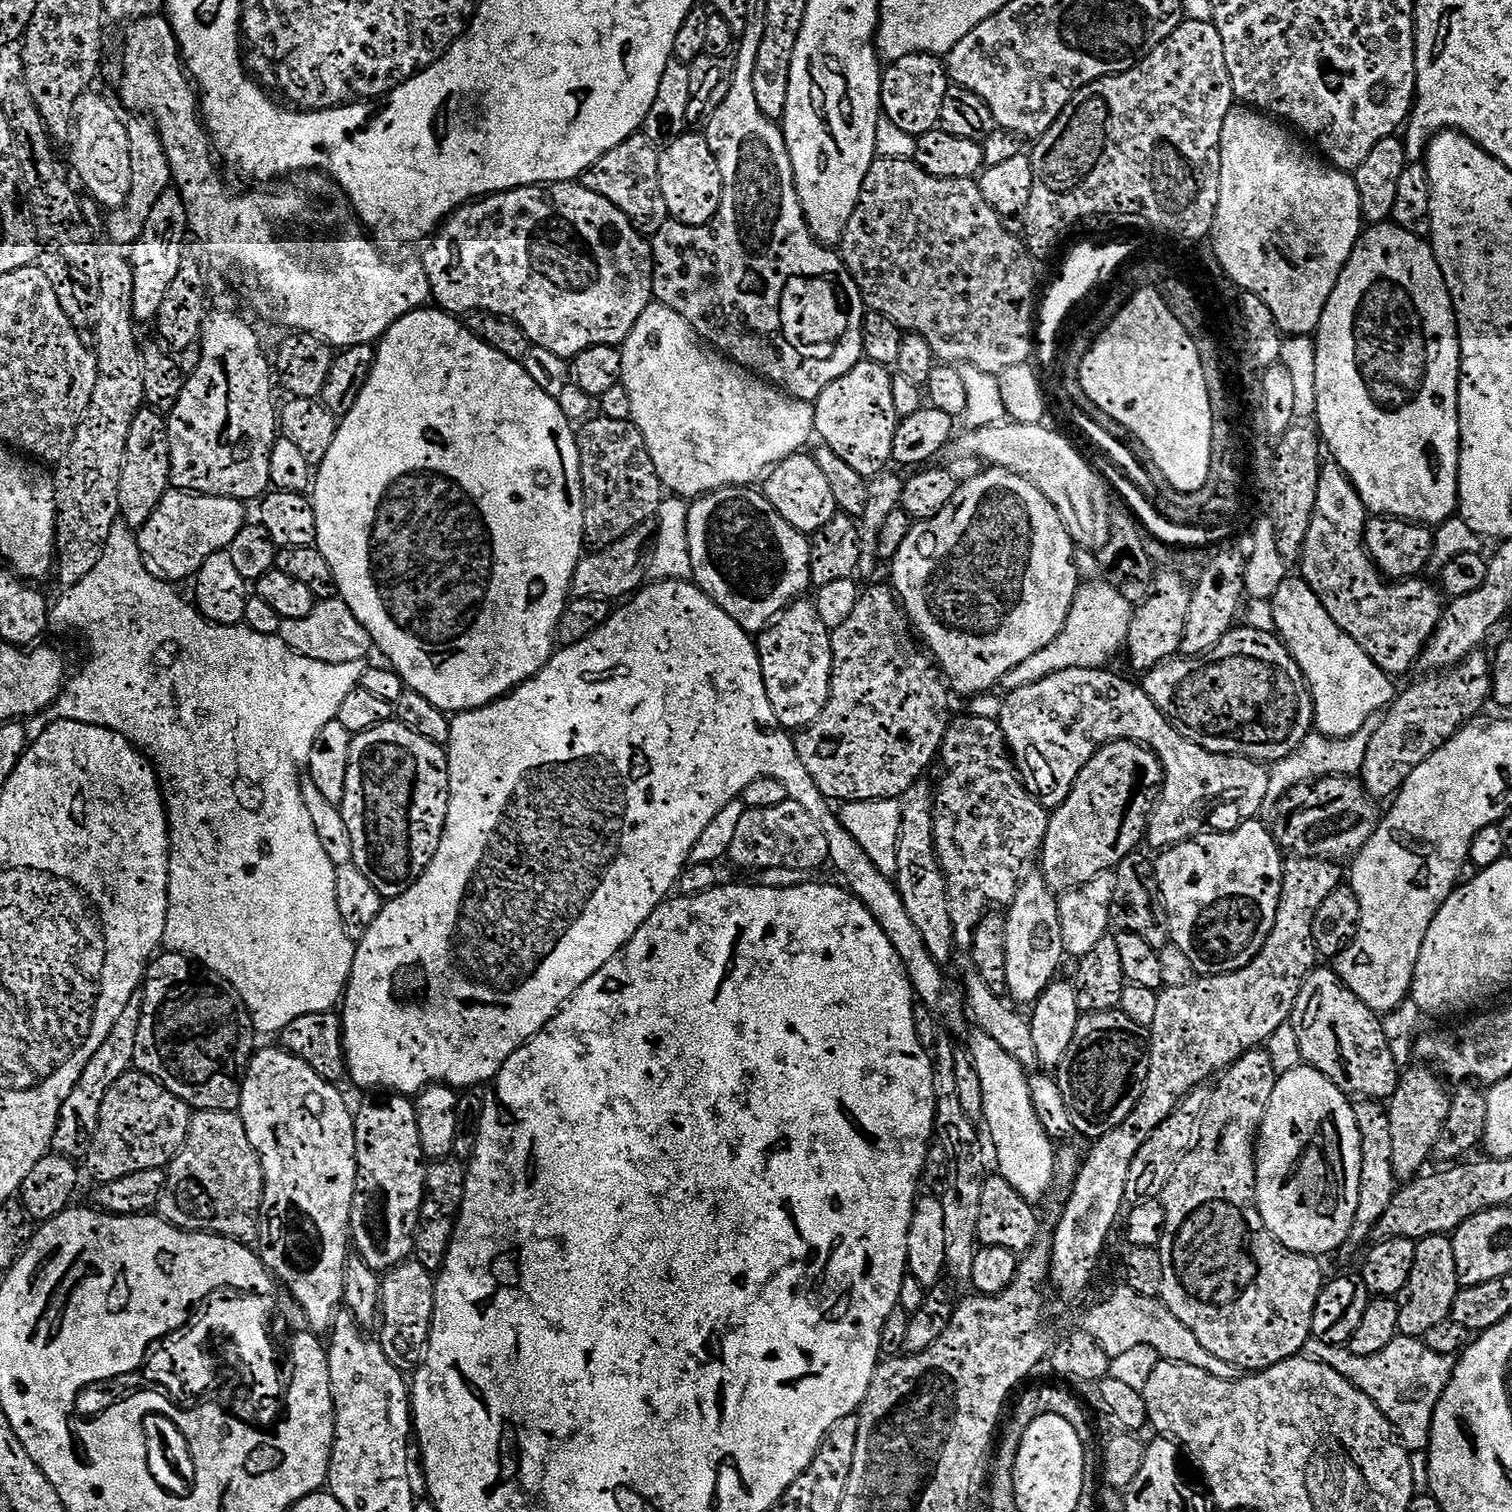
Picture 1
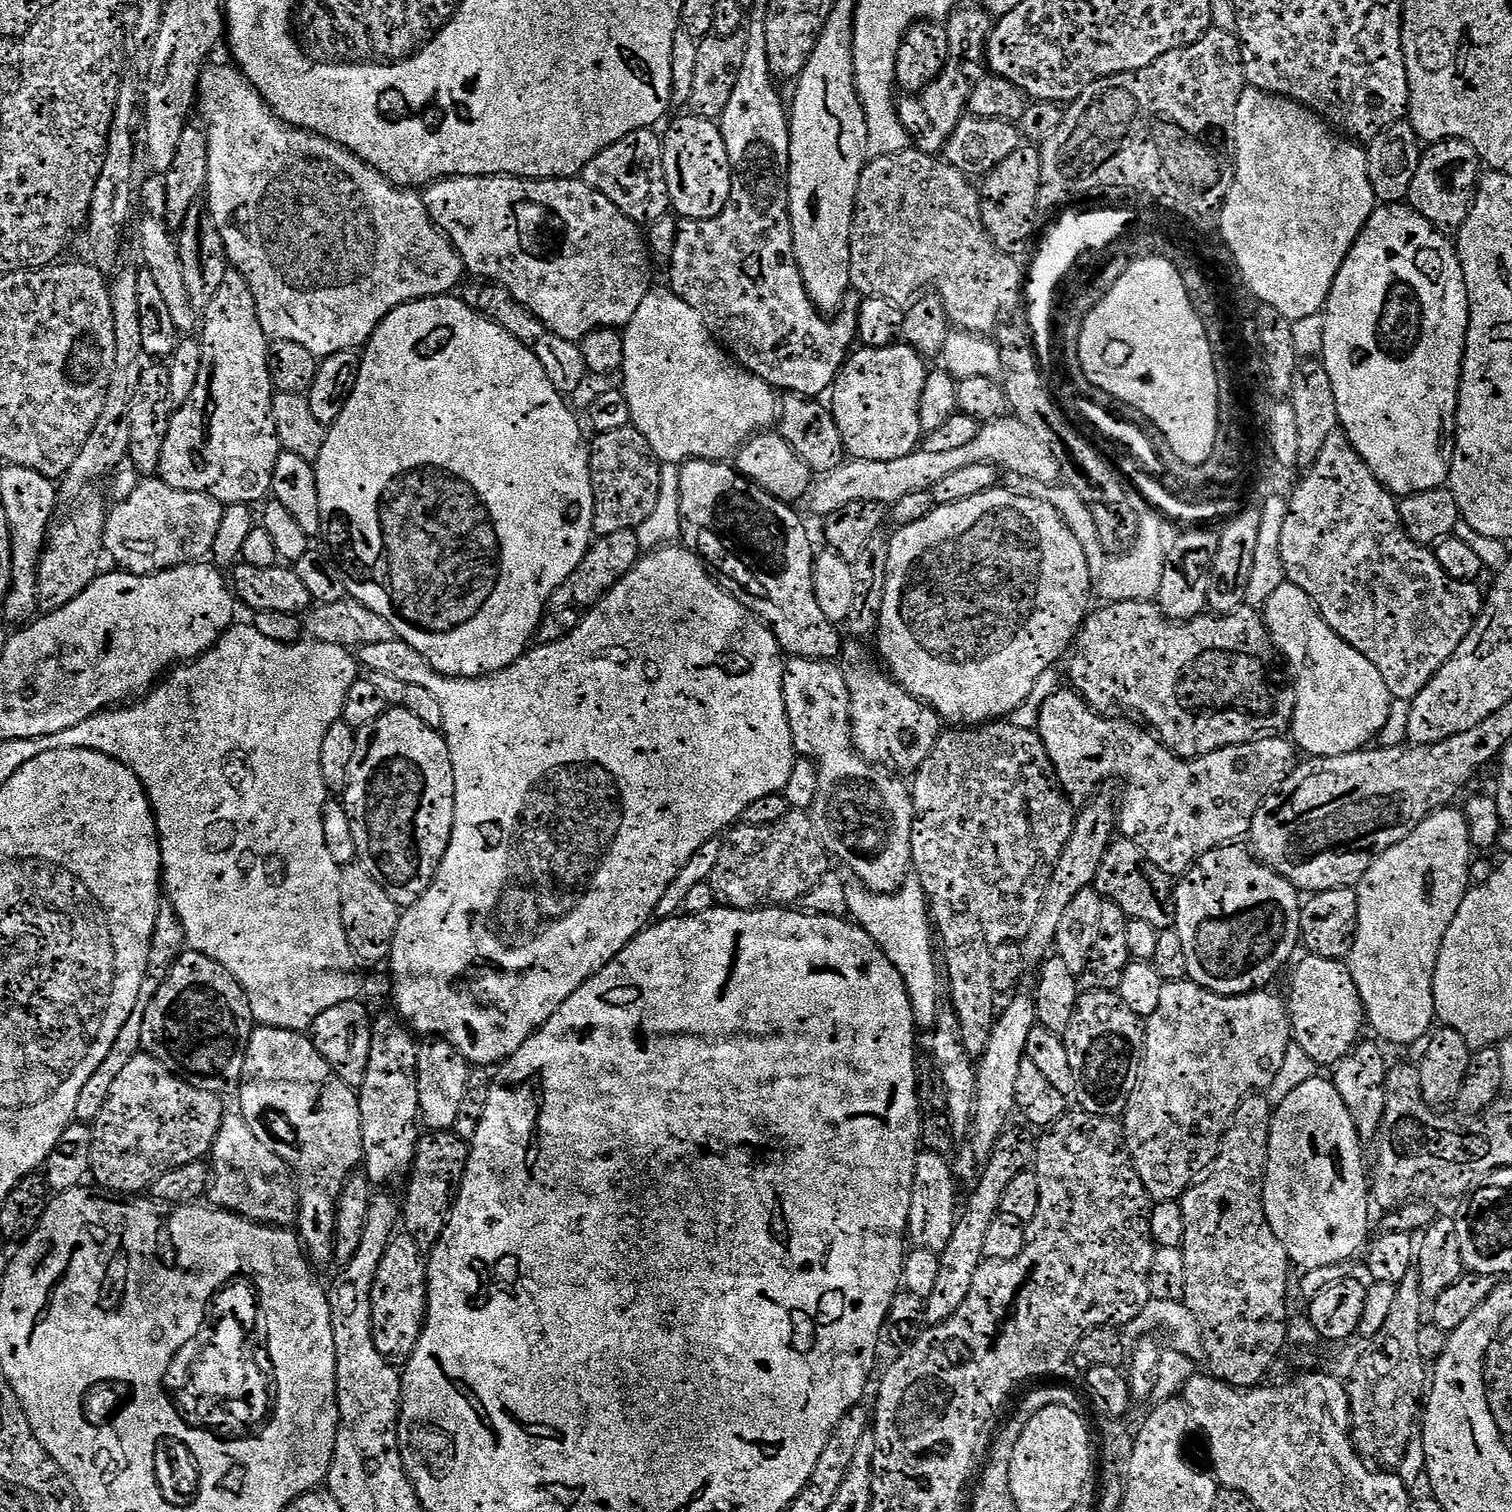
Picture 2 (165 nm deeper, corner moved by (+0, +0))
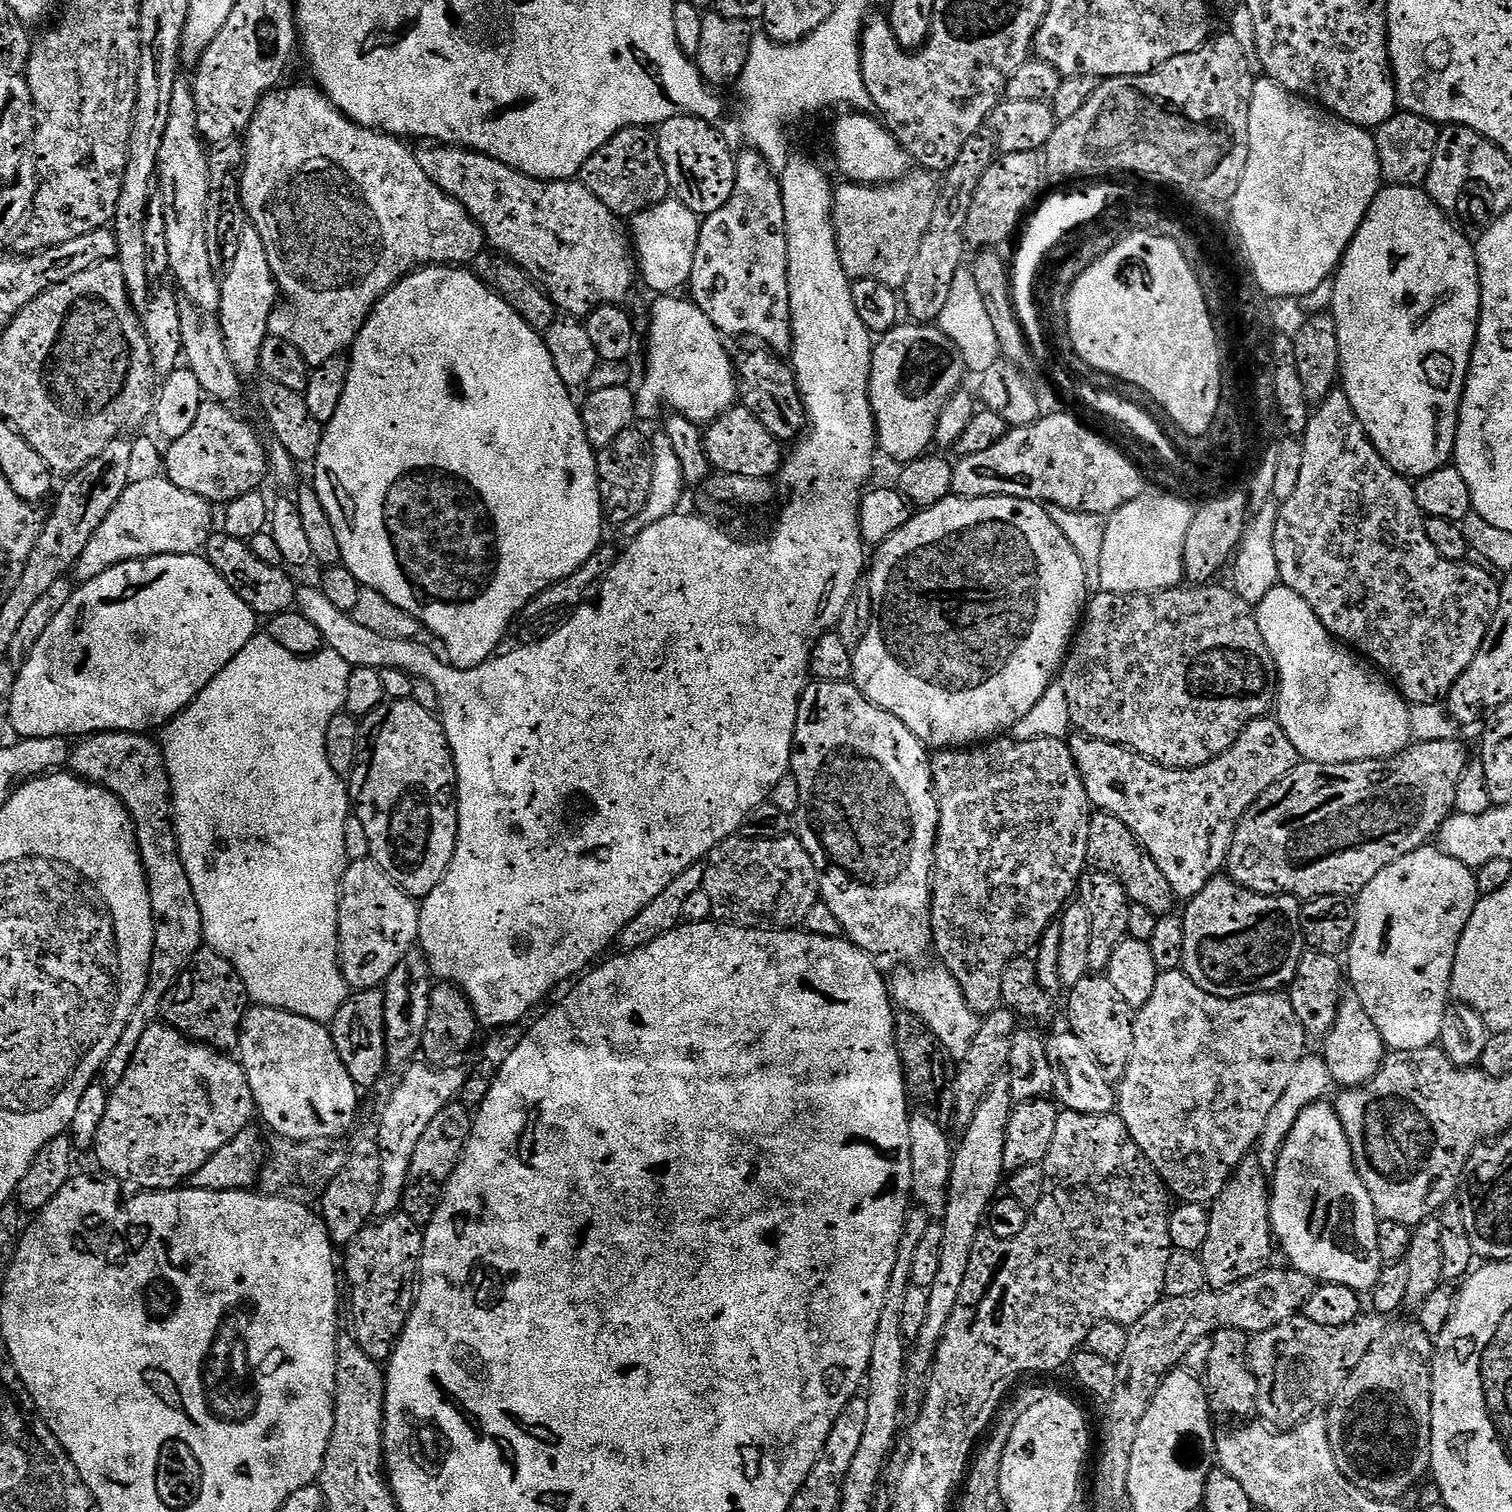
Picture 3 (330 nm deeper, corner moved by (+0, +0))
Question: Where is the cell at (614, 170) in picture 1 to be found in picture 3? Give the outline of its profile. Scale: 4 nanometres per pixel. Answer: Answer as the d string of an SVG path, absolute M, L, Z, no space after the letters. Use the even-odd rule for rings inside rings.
M647 127L642 128L624 128L602 150L598 150L582 166L578 177L579 183L594 193L607 208L618 217L631 218L637 216L642 210L654 206L658 202L669 199L670 189L664 163L660 157L660 142L655 135L652 136Z

